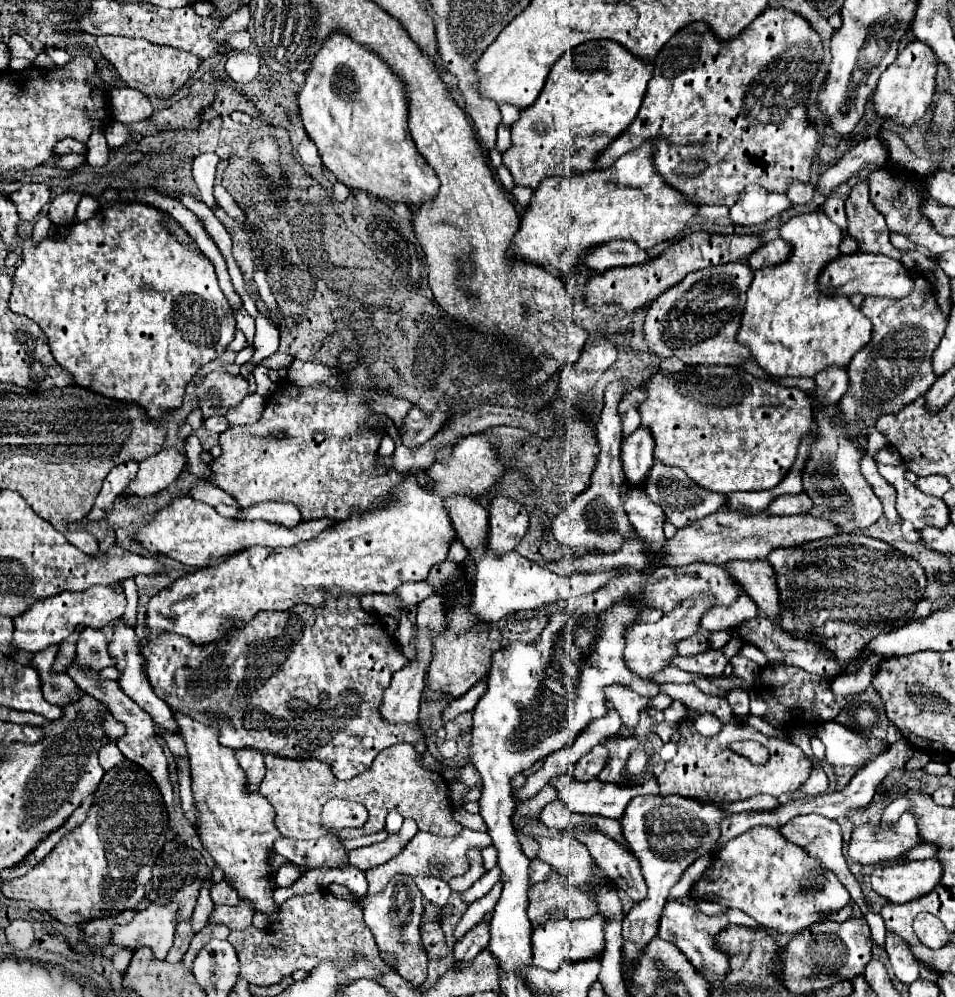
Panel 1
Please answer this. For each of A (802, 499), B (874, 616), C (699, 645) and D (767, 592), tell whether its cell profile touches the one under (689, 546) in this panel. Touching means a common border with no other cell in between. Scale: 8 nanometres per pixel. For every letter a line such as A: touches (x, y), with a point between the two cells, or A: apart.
A: touches (784, 515)
B: touches (800, 544)
C: apart
D: touches (745, 559)

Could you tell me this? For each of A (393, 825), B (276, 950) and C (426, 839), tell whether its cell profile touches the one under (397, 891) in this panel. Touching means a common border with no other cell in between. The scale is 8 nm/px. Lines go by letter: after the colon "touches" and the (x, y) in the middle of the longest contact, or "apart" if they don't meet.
A: apart
B: touches (370, 930)
C: touches (388, 880)

